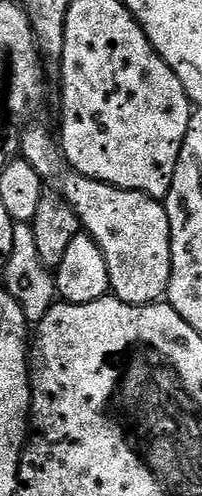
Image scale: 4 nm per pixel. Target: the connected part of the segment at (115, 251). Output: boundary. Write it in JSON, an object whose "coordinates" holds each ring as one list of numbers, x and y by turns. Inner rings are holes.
{"coordinates":[[77,173,60,186,60,194,78,214,82,231,94,238,104,253,113,298,144,305,159,302,170,284,170,226,168,213,159,200,139,191,125,191]]}

